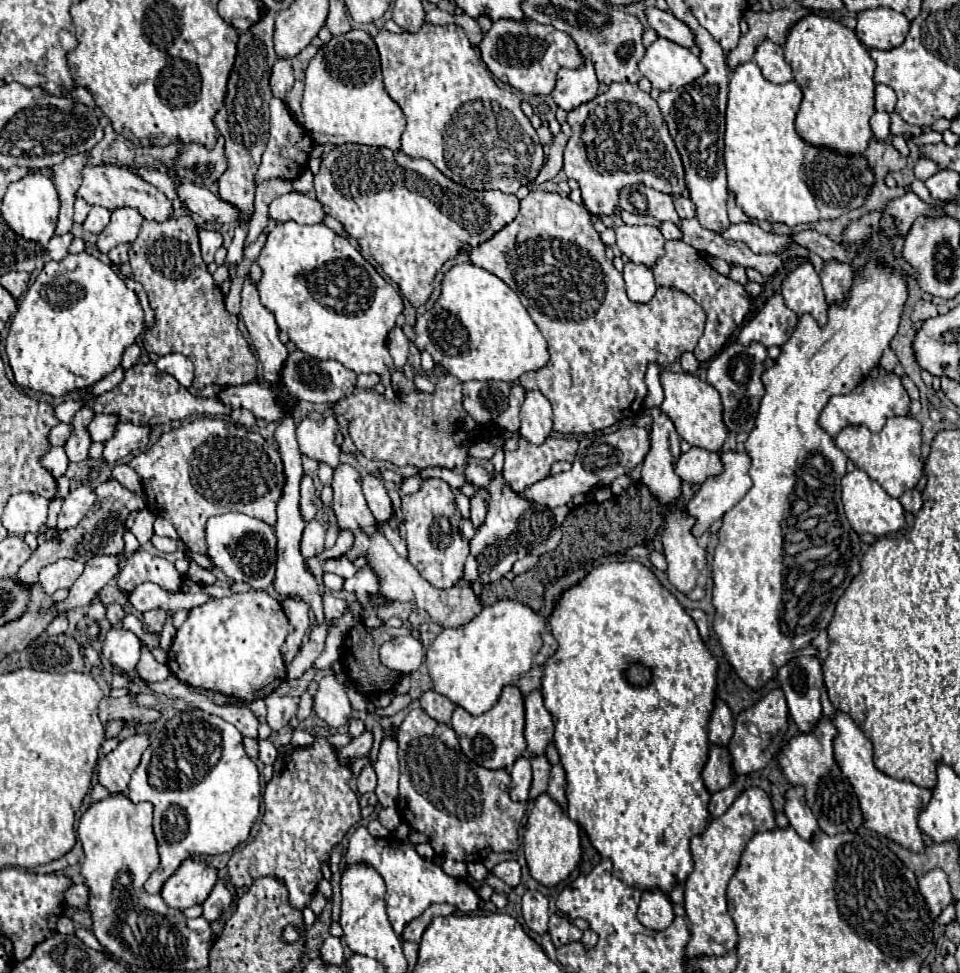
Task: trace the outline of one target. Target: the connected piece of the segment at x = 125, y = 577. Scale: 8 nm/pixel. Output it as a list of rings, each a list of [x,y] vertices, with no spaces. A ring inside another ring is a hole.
[[[138,550],[132,556],[128,556],[124,574],[118,576],[118,584],[124,592],[132,592],[142,582],[154,582],[170,592],[176,592],[180,590],[182,580],[184,578],[174,568],[174,562],[152,556],[144,550]]]

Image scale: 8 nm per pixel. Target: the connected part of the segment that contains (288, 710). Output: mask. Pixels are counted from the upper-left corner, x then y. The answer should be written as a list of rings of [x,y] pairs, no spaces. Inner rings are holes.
[[[270,694],[264,698],[266,702],[266,708],[268,708],[268,724],[272,730],[280,730],[284,728],[290,718],[296,714],[298,710],[298,702],[300,702],[300,696],[276,696],[276,694]]]

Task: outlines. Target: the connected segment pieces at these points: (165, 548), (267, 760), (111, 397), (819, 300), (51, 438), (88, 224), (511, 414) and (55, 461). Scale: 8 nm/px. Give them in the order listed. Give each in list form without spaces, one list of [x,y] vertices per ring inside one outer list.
[[[156,534],[152,536],[152,544],[154,544],[160,552],[168,552],[168,554],[174,552],[174,550],[178,550],[178,548],[176,548],[176,542],[174,542],[172,538],[162,538],[162,536],[156,536]]]
[[[260,740],[260,760],[264,764],[274,764],[278,758],[288,760],[290,754],[292,754],[292,748],[288,748],[286,752],[278,752],[278,748],[270,740]]]
[[[152,362],[126,370],[122,384],[106,394],[94,396],[90,388],[80,390],[80,394],[84,396],[84,406],[88,406],[94,414],[114,414],[118,416],[118,424],[130,422],[136,426],[158,426],[164,422],[182,420],[198,414],[198,398],[192,396],[186,388],[182,388],[174,376],[160,374]]]
[[[802,262],[784,278],[782,296],[786,306],[798,316],[808,312],[814,316],[814,320],[818,320],[818,324],[826,324],[828,304],[822,292],[820,276],[810,262]]]
[[[56,424],[50,432],[48,432],[48,442],[52,446],[64,446],[64,442],[68,440],[70,436],[70,424]]]
[[[92,206],[92,210],[90,210],[88,218],[84,220],[82,228],[92,232],[92,234],[100,234],[106,228],[108,222],[110,222],[110,210],[106,210],[102,206]]]
[[[514,386],[512,392],[510,392],[508,410],[494,420],[496,428],[508,430],[508,432],[516,432],[520,428],[520,404],[522,404],[522,396],[524,396],[522,386]]]
[[[50,448],[44,456],[40,456],[40,464],[54,476],[60,478],[68,468],[68,456],[64,448]]]

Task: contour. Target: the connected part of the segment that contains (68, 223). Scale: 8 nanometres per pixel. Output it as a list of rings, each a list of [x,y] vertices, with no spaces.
[[[78,154],[78,156],[70,156],[66,158],[62,164],[54,166],[54,186],[58,190],[60,196],[60,216],[56,222],[56,236],[70,232],[74,220],[72,220],[72,212],[74,212],[74,200],[76,200],[76,190],[78,190],[78,180],[82,180],[80,172],[88,162],[88,154]]]

